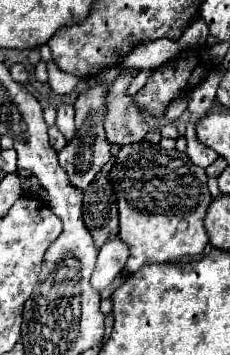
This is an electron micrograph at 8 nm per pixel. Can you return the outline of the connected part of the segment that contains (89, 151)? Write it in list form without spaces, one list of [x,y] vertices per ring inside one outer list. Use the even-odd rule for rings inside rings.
[[[119,65],[99,71],[97,75],[87,79],[87,89],[83,93],[79,93],[75,103],[73,103],[75,105],[75,127],[77,127],[77,131],[75,131],[73,139],[65,145],[65,149],[59,151],[59,163],[67,171],[71,185],[75,185],[77,189],[85,189],[93,181],[95,173],[111,157],[111,143],[105,137],[105,115],[107,115],[105,97],[107,97],[109,83],[113,83],[117,79],[117,75],[119,75]]]

